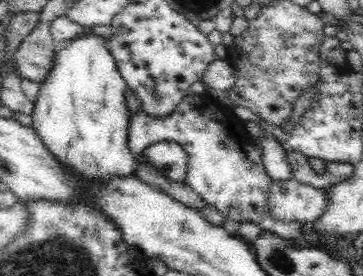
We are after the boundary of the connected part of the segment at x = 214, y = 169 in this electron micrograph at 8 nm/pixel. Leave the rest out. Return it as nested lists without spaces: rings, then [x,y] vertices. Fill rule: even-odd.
[[[190,91],[169,116],[153,117],[141,108],[133,113],[128,122],[127,148],[136,157],[157,142],[180,144],[188,156],[186,185],[203,197],[205,203],[215,206],[227,220],[240,224],[254,222],[262,229],[295,240],[300,245],[315,243],[316,239],[307,233],[305,223],[273,215],[269,196],[274,181],[249,138],[232,107],[219,102],[213,94],[199,96]]]

